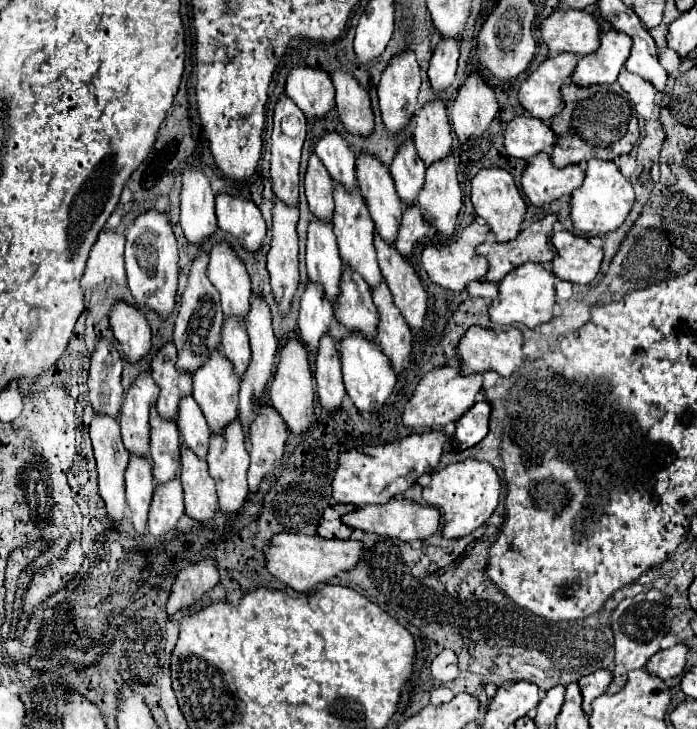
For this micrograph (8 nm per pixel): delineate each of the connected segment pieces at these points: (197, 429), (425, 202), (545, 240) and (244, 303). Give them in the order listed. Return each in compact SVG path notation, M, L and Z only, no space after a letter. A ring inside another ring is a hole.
M193 396L181 398L181 404L179 404L179 412L177 412L177 420L175 422L179 426L179 432L183 434L183 442L189 444L189 448L193 452L197 452L197 456L205 458L211 430L207 426L207 420L205 420L201 408L193 400Z
M451 152L447 160L437 160L437 164L427 166L425 188L421 188L417 204L421 206L423 216L433 222L445 238L451 238L457 214L463 206L461 198L463 194L457 182L457 164Z
M545 214L543 218L535 220L531 226L525 226L515 240L509 240L505 244L487 240L481 246L477 246L477 254L485 256L489 262L489 272L481 278L481 282L501 282L505 274L509 274L513 268L525 264L525 262L537 262L537 264L549 264L555 256L553 246L551 246L551 236L553 236L553 224L557 222L555 214Z
M219 242L211 248L207 276L221 294L223 314L245 320L249 312L251 280L245 264L227 242Z

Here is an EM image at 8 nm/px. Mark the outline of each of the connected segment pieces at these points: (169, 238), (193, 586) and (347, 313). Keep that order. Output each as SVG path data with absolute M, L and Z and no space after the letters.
M147 210L139 214L127 228L125 244L125 272L129 290L139 306L149 306L161 318L165 318L175 308L177 294L177 240L171 230L169 216L159 210Z
M203 558L181 572L177 572L177 578L171 586L171 594L167 600L167 614L173 616L177 610L197 602L201 594L211 590L219 582L217 572L217 560L215 558Z
M343 268L341 278L341 296L337 298L337 308L333 308L335 318L351 332L361 332L365 336L375 336L377 332L377 308L371 300L371 290L357 276L357 272L349 272Z

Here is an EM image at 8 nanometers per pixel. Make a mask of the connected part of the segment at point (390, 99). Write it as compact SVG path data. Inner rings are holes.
M403 50L401 54L395 54L381 72L377 86L379 106L387 132L397 134L409 124L413 112L417 110L419 86L421 78L415 52Z

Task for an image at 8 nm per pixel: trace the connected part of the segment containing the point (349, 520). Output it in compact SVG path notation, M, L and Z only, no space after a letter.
M393 498L385 504L361 506L355 512L345 514L343 524L351 526L351 528L359 528L363 532L393 536L393 538L401 538L403 542L407 542L407 540L423 540L423 538L429 538L431 534L435 534L439 528L439 518L441 518L441 514L433 506L423 506L423 504L417 504L407 498Z

